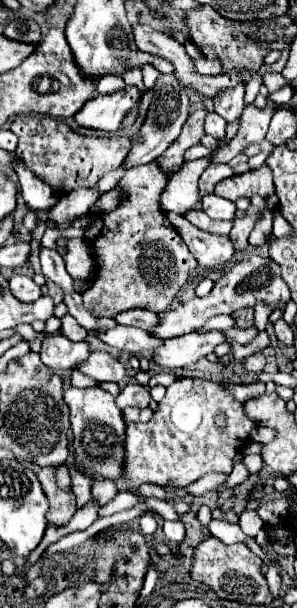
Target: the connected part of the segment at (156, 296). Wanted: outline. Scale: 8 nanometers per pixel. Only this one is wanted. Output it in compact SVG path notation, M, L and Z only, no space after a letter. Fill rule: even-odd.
M151 162L145 168L127 170L117 184L117 188L127 194L121 206L113 212L97 214L95 222L85 232L83 240L95 258L97 270L93 286L81 296L85 308L93 316L113 318L113 314L131 308L145 308L155 314L167 312L175 294L193 280L197 260L159 206L167 180L169 176L157 166L157 162Z

